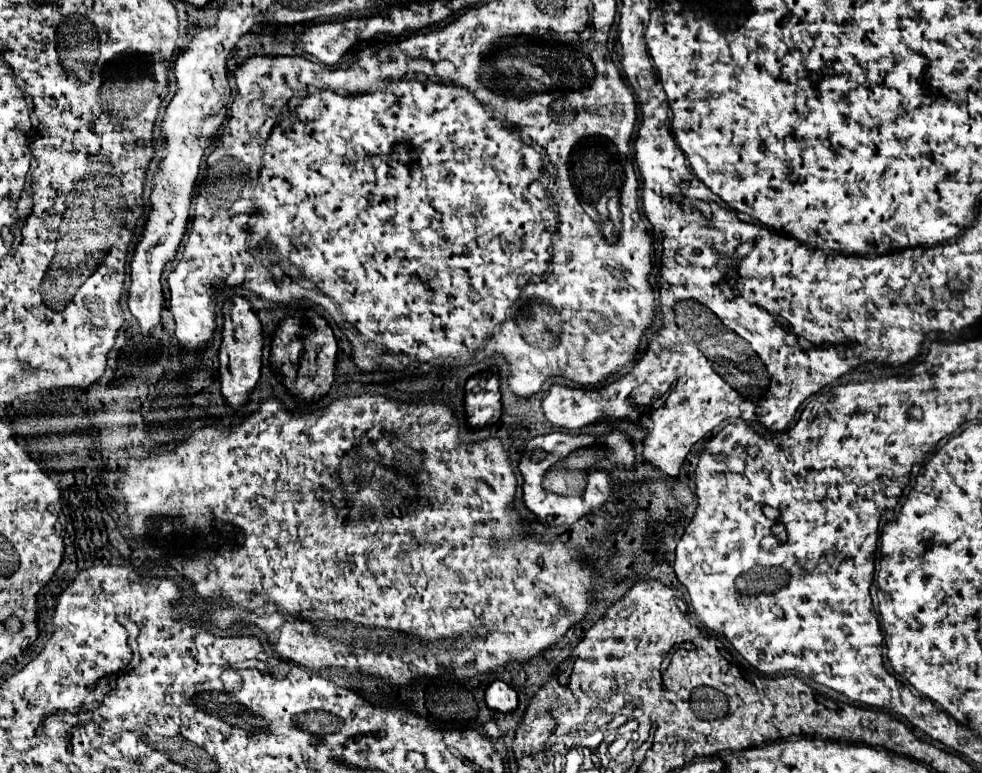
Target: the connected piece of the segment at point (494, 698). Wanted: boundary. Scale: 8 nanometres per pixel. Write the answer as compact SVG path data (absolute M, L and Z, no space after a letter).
M501 680L493 682L487 690L487 704L489 708L501 710L501 712L514 712L518 707L515 692L511 692L511 687Z

